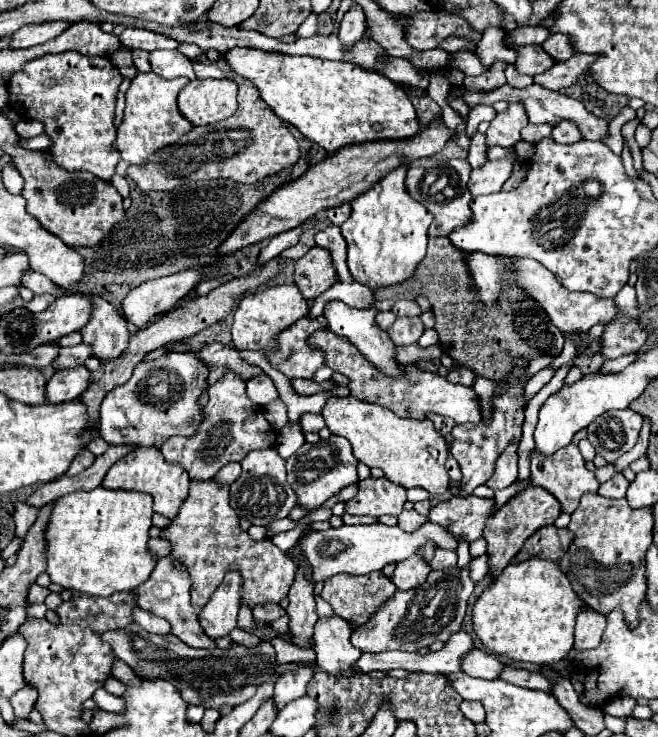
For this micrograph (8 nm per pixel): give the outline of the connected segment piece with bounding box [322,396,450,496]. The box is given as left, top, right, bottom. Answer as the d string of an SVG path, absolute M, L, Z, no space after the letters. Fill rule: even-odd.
M352 396L330 398L322 410L326 426L332 434L350 440L352 454L358 462L370 468L380 468L384 476L404 488L424 488L434 496L444 494L450 488L444 462L448 458L448 444L436 432L430 420L398 418L396 414L376 404L364 404Z

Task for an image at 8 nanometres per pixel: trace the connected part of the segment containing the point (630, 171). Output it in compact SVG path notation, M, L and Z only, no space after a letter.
M624 140L624 150L622 151L621 158L627 175L630 178L636 178L638 175L636 170L634 169L633 158L625 140Z

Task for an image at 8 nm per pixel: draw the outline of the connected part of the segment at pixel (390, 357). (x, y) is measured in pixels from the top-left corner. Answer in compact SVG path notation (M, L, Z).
M332 300L332 302L328 302L328 304L324 306L324 318L326 318L326 322L328 322L328 328L330 328L332 332L336 332L338 336L348 338L348 340L360 350L360 354L362 354L368 362L372 362L376 368L380 368L380 370L386 372L388 376L400 376L400 368L398 368L396 358L394 358L392 340L388 338L388 334L386 334L384 330L380 330L380 328L376 326L376 320L374 320L374 316L379 312L390 311L393 305L393 300L375 301L372 308L368 308L368 310L356 310L356 308L346 306L346 304L340 302L340 300Z

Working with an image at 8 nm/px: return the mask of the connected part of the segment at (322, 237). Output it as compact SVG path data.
M330 226L322 232L318 232L316 246L322 246L322 248L332 252L332 260L334 260L334 266L338 270L340 282L352 282L352 276L350 276L348 266L346 266L346 240L344 240L340 228Z

